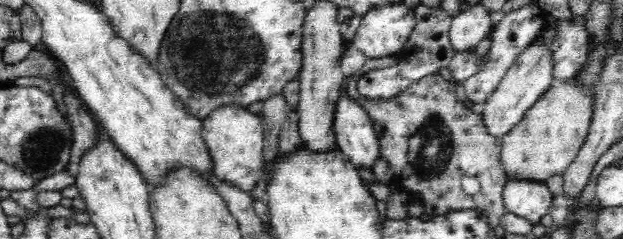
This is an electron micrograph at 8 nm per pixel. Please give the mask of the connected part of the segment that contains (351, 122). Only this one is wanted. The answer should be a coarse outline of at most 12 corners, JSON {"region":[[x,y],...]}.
{"region":[[344,90],[334,102],[336,143],[355,167],[379,157],[369,115]]}

